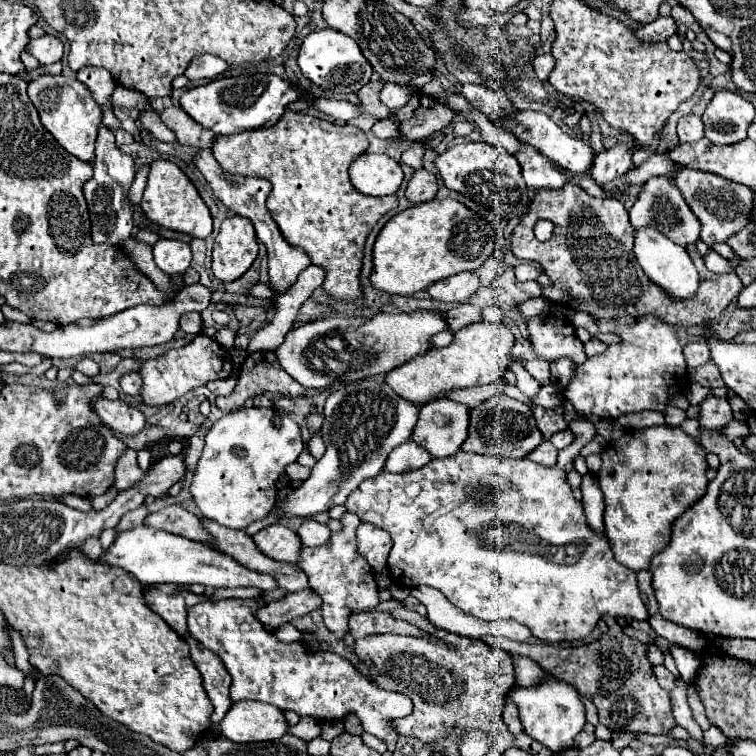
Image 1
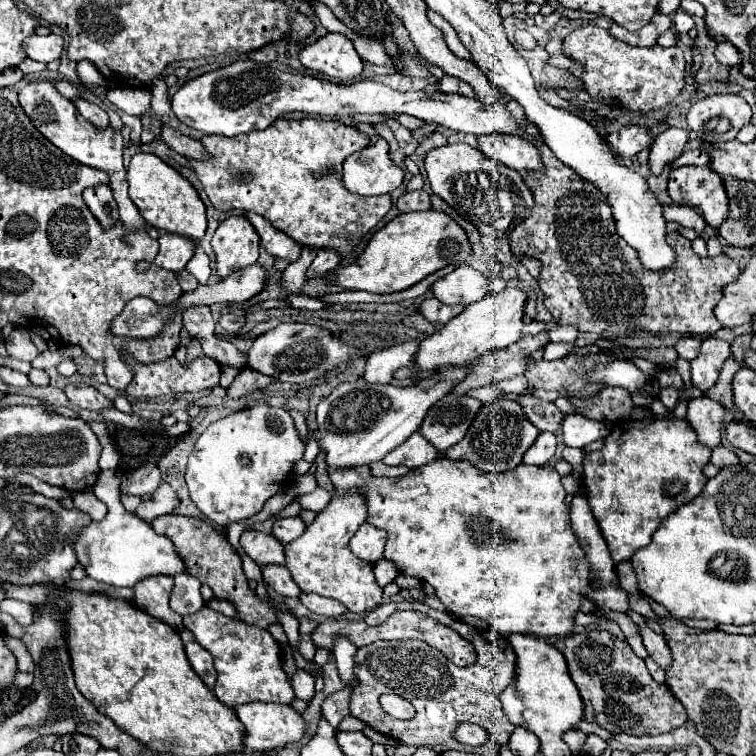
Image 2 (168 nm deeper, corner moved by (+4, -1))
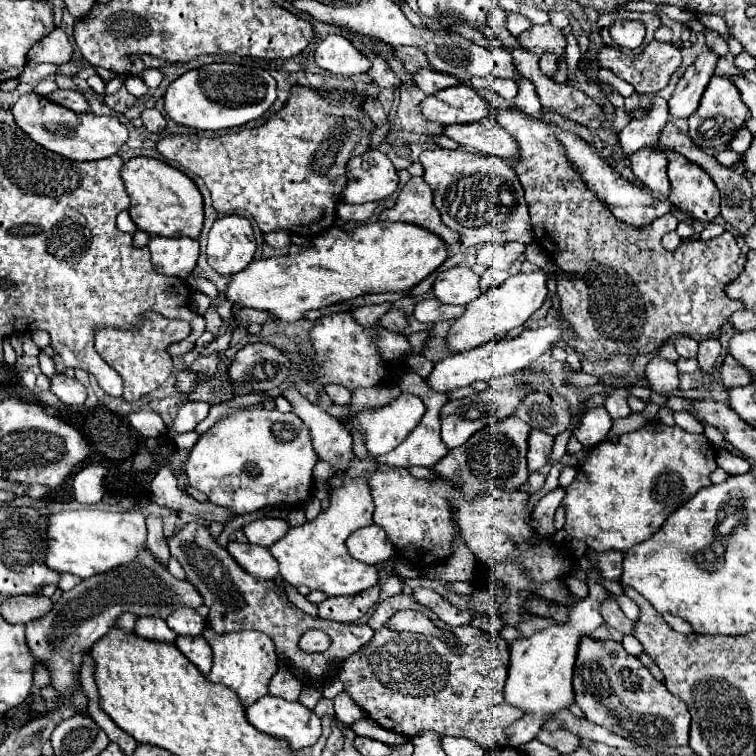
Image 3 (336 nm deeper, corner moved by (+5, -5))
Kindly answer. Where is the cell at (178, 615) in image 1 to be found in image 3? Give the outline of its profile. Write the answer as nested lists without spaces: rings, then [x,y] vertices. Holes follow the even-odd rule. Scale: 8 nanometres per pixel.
[[[149,515],[149,519],[147,519],[147,529],[149,529],[149,535],[147,535],[147,549],[153,553],[153,557],[155,557],[161,565],[167,565],[171,555],[169,555],[165,537],[163,537],[161,519],[159,519],[157,515]]]

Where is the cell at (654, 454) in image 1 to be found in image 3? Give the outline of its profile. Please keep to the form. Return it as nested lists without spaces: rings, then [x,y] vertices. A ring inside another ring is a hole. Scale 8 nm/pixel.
[[[649,421],[641,429],[621,435],[617,443],[597,445],[587,459],[577,467],[573,483],[567,487],[565,505],[565,531],[587,543],[589,549],[597,553],[605,551],[629,551],[631,547],[653,537],[665,523],[665,519],[687,503],[699,489],[709,487],[709,475],[717,469],[715,447],[707,441],[705,435],[687,433],[679,425],[667,427],[659,421]]]

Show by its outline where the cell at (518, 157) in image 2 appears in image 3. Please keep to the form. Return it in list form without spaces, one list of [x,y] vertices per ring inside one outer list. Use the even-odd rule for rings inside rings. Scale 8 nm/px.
[[[495,115],[485,117],[485,121],[469,123],[469,125],[451,125],[445,127],[445,135],[457,141],[459,145],[475,147],[485,155],[495,155],[505,161],[515,159],[519,145],[513,135],[509,135],[495,119]]]

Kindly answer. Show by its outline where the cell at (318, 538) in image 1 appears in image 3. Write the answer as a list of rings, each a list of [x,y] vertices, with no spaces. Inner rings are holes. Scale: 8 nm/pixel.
[[[263,517],[263,519],[257,519],[249,525],[245,525],[243,531],[245,531],[249,543],[269,547],[269,545],[273,545],[273,541],[279,541],[281,537],[285,537],[285,533],[289,531],[289,523],[285,519]]]

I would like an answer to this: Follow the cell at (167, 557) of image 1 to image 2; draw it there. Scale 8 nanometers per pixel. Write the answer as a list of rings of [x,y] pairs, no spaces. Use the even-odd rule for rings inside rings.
[[[103,470],[98,475],[94,494],[107,506],[108,512],[102,521],[90,521],[80,527],[78,533],[74,533],[72,547],[78,563],[84,567],[88,577],[116,587],[134,587],[138,581],[142,581],[142,577],[158,573],[184,573],[186,569],[180,557],[174,553],[172,541],[154,533],[146,521],[124,509],[120,502],[121,482],[122,473],[118,473],[118,470]]]

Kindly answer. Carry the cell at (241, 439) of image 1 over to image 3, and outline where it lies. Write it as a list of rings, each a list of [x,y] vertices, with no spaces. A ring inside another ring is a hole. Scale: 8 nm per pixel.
[[[251,407],[223,417],[197,439],[187,461],[187,477],[213,505],[243,515],[267,505],[305,501],[313,489],[311,469],[317,461],[309,429],[295,413]]]

